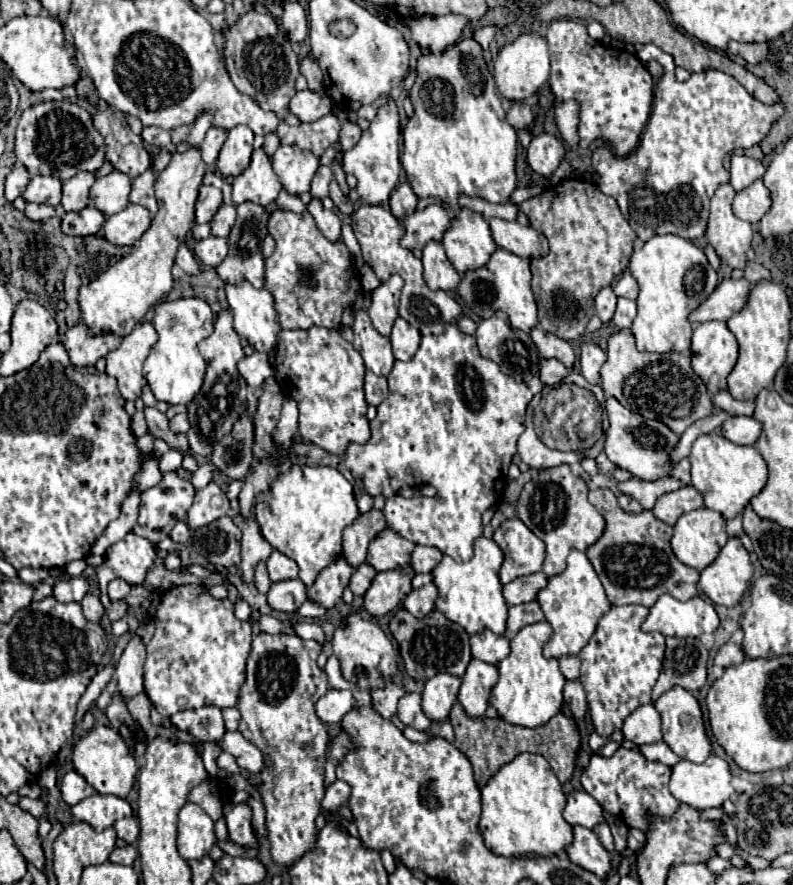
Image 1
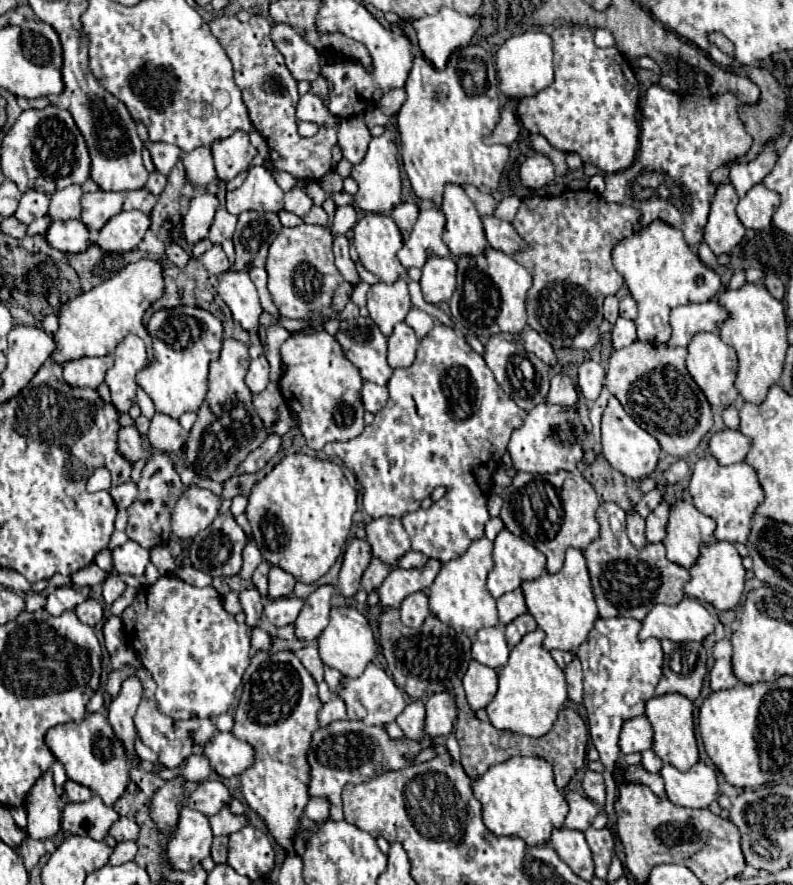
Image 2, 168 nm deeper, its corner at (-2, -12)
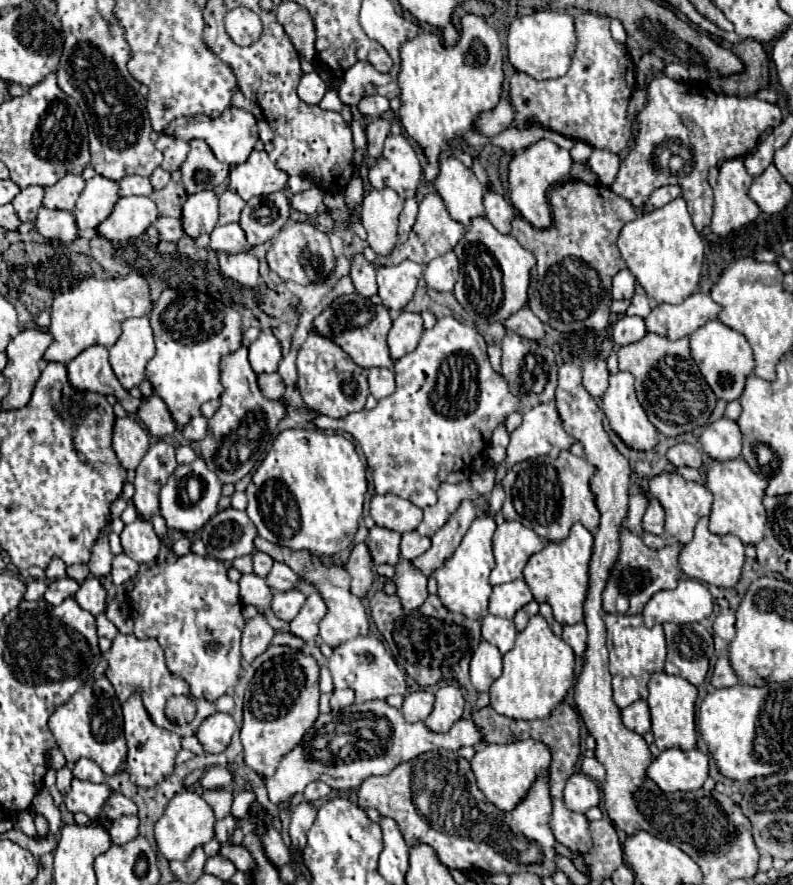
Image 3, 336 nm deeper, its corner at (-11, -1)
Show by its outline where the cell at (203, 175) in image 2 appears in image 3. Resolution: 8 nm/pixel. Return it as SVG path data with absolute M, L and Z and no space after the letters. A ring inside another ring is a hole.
M191 140L191 150L181 164L181 182L187 194L197 194L201 190L215 190L229 176L229 164L219 162L209 150L207 142Z

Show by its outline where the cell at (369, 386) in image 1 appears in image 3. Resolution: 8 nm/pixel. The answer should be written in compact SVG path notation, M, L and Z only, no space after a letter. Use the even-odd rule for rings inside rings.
M369 368L367 372L369 372L369 390L377 400L393 394L395 390L393 368Z

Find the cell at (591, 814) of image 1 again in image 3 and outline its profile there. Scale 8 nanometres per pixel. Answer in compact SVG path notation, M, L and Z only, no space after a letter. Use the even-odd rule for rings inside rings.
M577 772L565 784L565 806L573 812L587 812L591 806L599 806L601 794L587 774Z

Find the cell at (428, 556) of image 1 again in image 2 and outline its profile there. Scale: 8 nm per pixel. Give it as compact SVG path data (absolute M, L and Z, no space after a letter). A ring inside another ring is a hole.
M408 551L400 561L398 561L398 567L404 567L404 569L420 569L428 563L428 557L422 555L422 553L416 553L416 551Z

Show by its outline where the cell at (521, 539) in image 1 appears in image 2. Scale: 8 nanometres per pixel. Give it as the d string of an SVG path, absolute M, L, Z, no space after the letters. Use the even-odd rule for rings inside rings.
M502 529L494 539L494 567L488 575L488 591L492 597L502 597L518 589L526 581L538 579L546 571L546 557L526 543L522 537Z

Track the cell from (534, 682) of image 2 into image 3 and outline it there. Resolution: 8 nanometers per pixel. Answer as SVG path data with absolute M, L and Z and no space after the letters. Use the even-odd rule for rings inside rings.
M537 614L529 620L527 628L517 634L515 646L503 656L503 672L489 690L491 706L509 718L547 718L573 686L573 666L573 648L563 642L561 636L553 634L545 618Z

